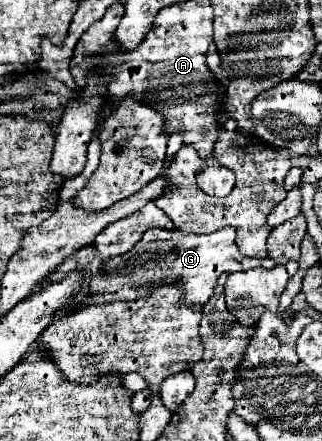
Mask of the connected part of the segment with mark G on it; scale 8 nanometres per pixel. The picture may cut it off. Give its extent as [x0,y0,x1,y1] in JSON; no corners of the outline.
[49,227,276,313]

